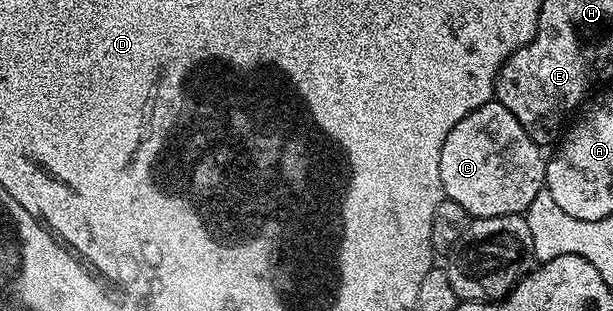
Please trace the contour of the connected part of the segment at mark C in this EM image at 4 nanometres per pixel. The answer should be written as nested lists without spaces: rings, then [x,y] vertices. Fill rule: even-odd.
[[[493,99],[466,113],[453,130],[445,133],[438,175],[444,197],[461,204],[469,218],[494,218],[498,215],[525,214],[535,196],[545,190],[546,169],[547,156],[541,146],[530,139],[522,123],[500,101]]]

